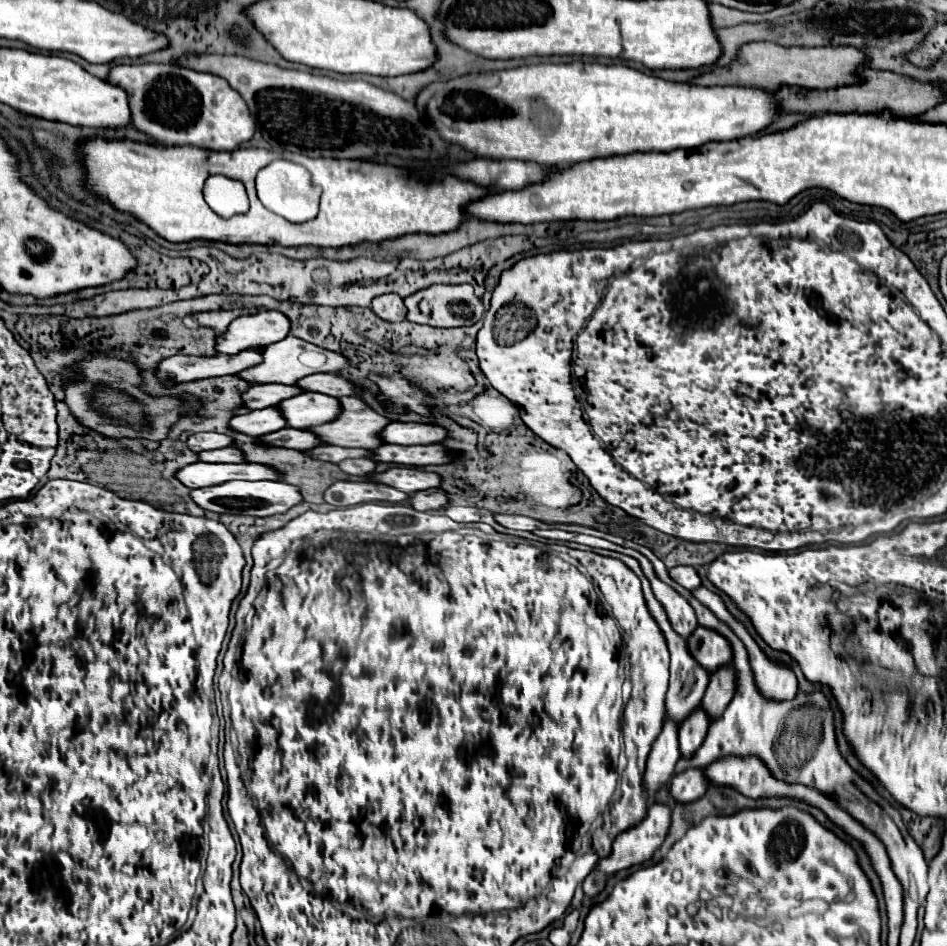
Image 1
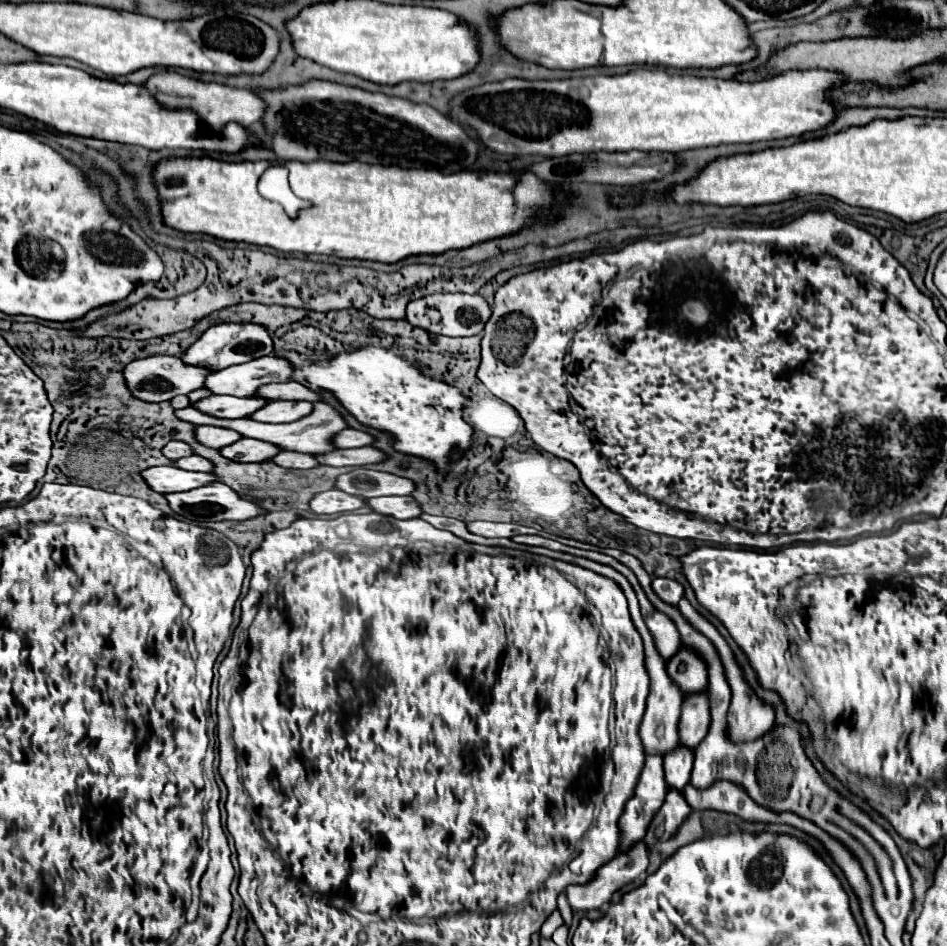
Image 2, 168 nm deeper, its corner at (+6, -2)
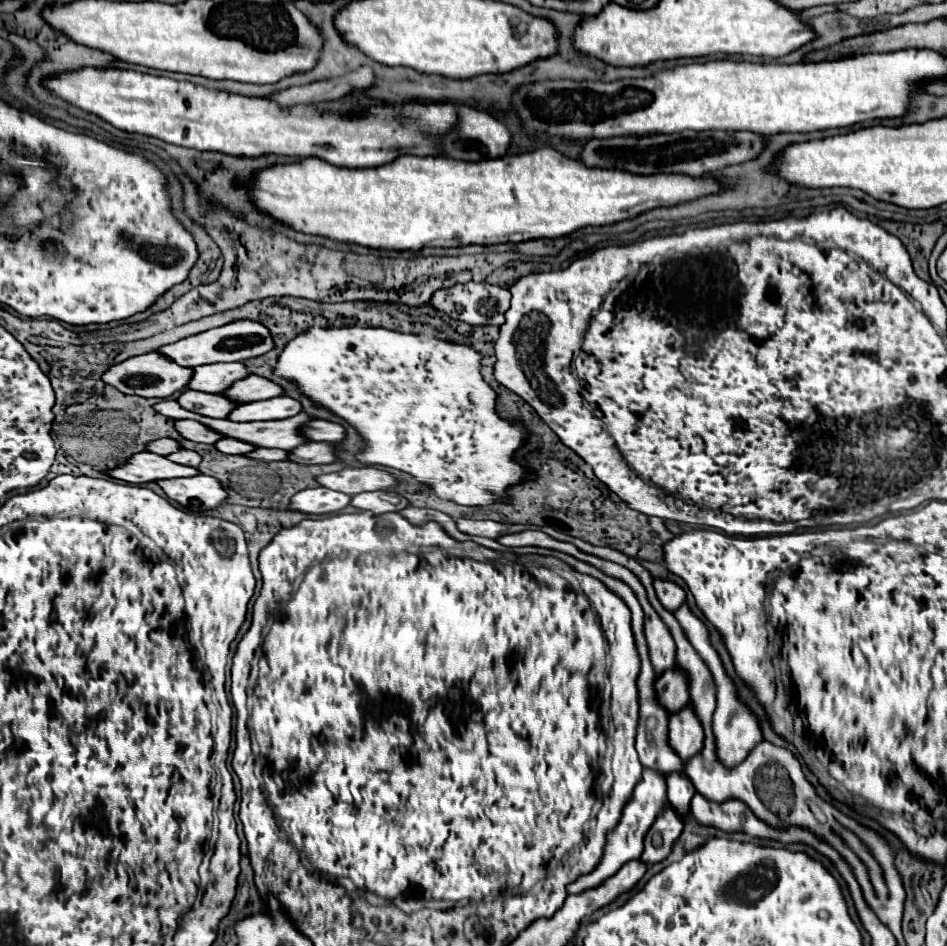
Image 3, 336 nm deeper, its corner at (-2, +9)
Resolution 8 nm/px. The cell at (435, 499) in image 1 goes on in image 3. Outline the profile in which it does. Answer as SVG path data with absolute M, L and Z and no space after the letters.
M375 491L375 493L361 493L351 497L351 505L359 511L371 511L373 515L383 515L391 511L401 511L407 507L407 499L389 493L389 491Z

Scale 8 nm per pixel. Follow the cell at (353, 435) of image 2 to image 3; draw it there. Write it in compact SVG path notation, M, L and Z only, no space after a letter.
M307 421L299 429L299 433L309 441L317 441L317 443L335 443L345 437L345 429L339 423L331 423L331 421Z

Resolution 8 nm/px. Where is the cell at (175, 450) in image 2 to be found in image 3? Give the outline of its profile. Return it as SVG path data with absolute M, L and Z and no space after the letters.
M159 439L159 441L151 441L145 449L153 451L153 453L159 453L159 455L169 455L169 453L179 449L179 443L173 441L173 439Z

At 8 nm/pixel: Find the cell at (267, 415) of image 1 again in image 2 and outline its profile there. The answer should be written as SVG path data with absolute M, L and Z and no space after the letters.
M197 426L197 440L209 448L225 448L237 440L241 440L241 434L235 430L219 428L219 426Z

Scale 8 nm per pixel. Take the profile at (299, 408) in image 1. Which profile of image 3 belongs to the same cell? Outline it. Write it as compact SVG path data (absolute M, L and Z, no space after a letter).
M273 397L257 403L247 403L235 407L227 417L231 421L247 423L247 421L277 421L293 417L301 411L301 403L291 397Z

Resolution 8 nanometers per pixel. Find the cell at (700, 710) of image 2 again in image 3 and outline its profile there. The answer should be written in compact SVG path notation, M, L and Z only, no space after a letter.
M691 707L679 711L677 715L669 717L669 733L667 733L669 747L683 759L689 761L697 751L703 747L703 733L701 723L697 723L697 715L693 715Z

